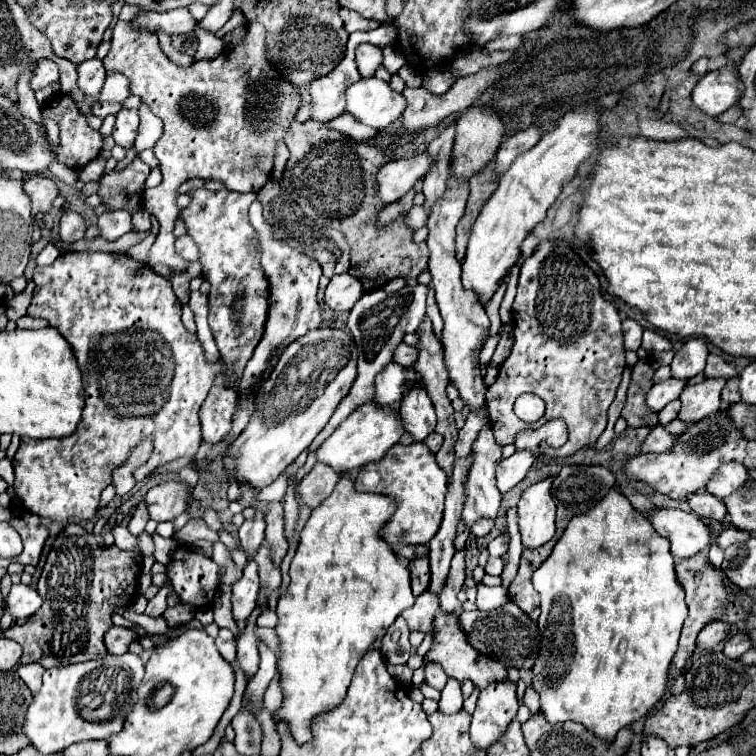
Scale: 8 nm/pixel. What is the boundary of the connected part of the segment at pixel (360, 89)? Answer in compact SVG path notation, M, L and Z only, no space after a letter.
M359 79L347 89L345 111L351 113L363 125L385 129L397 121L405 109L405 97L395 93L389 83L371 79Z

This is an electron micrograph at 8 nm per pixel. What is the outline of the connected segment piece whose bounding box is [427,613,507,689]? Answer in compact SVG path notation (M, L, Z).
M439 613L433 621L433 643L431 649L427 653L427 659L433 663L439 663L445 673L457 681L465 681L471 679L479 689L485 689L491 681L503 681L507 679L507 669L505 665L501 665L495 659L485 657L483 653L477 653L477 649L473 649L461 629L461 623L457 621L459 613Z

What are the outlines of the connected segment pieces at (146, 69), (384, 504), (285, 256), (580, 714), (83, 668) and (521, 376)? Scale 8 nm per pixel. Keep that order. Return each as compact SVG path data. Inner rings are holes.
M117 23L113 27L113 45L109 55L103 59L103 65L107 73L113 71L123 73L131 81L131 93L139 95L165 125L163 137L153 147L153 153L159 159L163 181L153 189L145 189L143 193L143 207L149 213L153 213L161 225L157 241L149 249L147 263L149 265L165 263L171 269L185 269L187 263L175 253L175 237L173 237L175 219L179 217L179 207L175 205L177 187L191 177L199 177L205 181L207 179L221 181L231 191L241 193L259 191L273 171L275 143L285 137L289 121L293 121L299 111L301 105L299 93L293 85L289 85L289 81L285 81L285 77L273 65L269 65L269 59L265 55L265 29L259 23L249 25L245 45L223 51L219 57L211 61L195 61L191 67L185 69L177 67L173 61L167 59L167 55L159 47L157 35L147 31L137 33L137 29L131 27L129 23Z
M341 477L335 491L311 511L311 517L301 531L301 541L289 569L291 581L275 609L279 617L275 627L279 639L277 671L283 691L283 703L275 713L275 721L285 723L299 745L313 739L311 723L317 715L341 705L361 657L371 649L381 649L381 641L389 625L415 603L407 567L397 561L391 547L377 535L393 513L393 497L357 493L353 481L349 477Z
M255 201L249 207L249 221L255 227L261 243L261 265L265 269L265 275L271 283L271 307L269 307L269 319L265 325L265 335L261 343L257 345L253 357L249 359L245 367L245 375L241 379L241 399L245 399L251 385L257 383L259 375L269 367L271 355L277 351L281 353L293 339L305 335L311 329L317 329L321 323L321 309L317 303L317 285L321 277L321 265L317 261L293 247L289 247L285 241L275 239L273 227L263 217L263 205Z
M613 487L607 493L607 497L601 499L593 507L593 511L587 511L585 515L577 515L569 521L569 525L567 525L563 537L557 541L551 557L533 573L533 585L535 585L537 593L541 595L541 615L537 619L537 627L541 633L541 653L531 669L531 673L533 673L531 687L535 687L535 691L541 697L541 713L545 715L545 719L549 723L575 721L575 723L585 725L585 729L589 729L591 733L597 733L601 739L611 741L613 735L619 733L619 729L633 725L635 721L645 717L649 711L653 711L655 705L659 703L659 699L667 691L669 665L671 665L671 659L677 651L677 639L679 639L683 621L687 617L685 591L681 589L681 583L677 581L675 561L673 561L673 555L669 553L669 541L665 537L661 537L651 527L651 523L647 521L645 515L641 515L639 511L635 511L631 507L631 503L619 493L619 487Z
M105 655L103 659L47 669L39 693L27 707L23 733L39 753L61 753L73 743L107 739L123 729L125 717L137 703L137 687L145 665L139 655Z
M541 241L531 257L521 265L517 297L513 301L513 349L505 363L499 367L497 381L487 389L487 413L493 423L497 445L515 443L519 431L539 429L551 419L563 419L567 423L569 439L565 447L553 449L547 443L541 443L541 453L547 457L569 457L585 445L593 445L607 425L607 409L613 403L615 389L621 381L625 369L625 351L623 351L623 333L621 317L611 301L601 297L597 275L581 261L581 257L571 249L567 241ZM523 393L539 395L547 411L537 423L523 423L513 413L513 403Z

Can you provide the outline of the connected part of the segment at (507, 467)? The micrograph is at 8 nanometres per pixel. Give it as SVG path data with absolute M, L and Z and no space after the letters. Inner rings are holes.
M515 451L515 455L511 455L509 459L503 459L495 471L497 489L501 493L511 491L527 475L533 461L535 461L535 457L531 451Z

